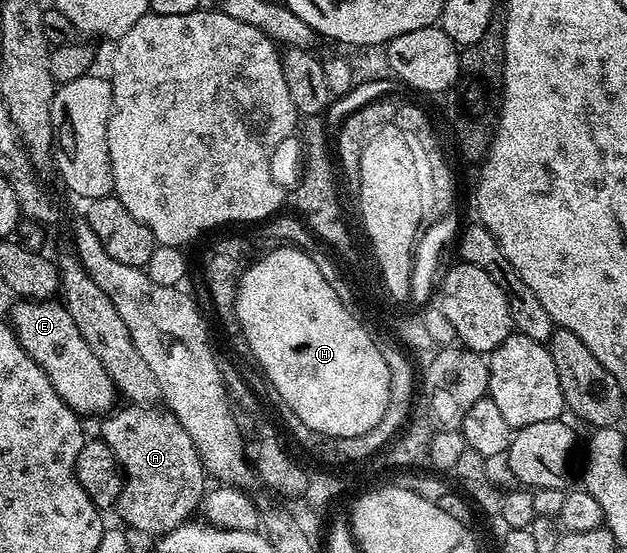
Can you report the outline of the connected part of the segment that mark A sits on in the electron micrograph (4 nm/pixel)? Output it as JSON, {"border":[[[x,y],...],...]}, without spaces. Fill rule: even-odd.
{"border":[[[146,404],[138,406],[122,406],[109,411],[101,419],[101,441],[112,448],[118,465],[122,467],[122,494],[118,498],[116,514],[119,514],[128,525],[142,534],[161,536],[183,525],[201,507],[203,495],[208,490],[208,475],[202,457],[198,455],[192,436],[188,436],[185,428],[174,419],[174,415],[165,409],[151,408]]]}

